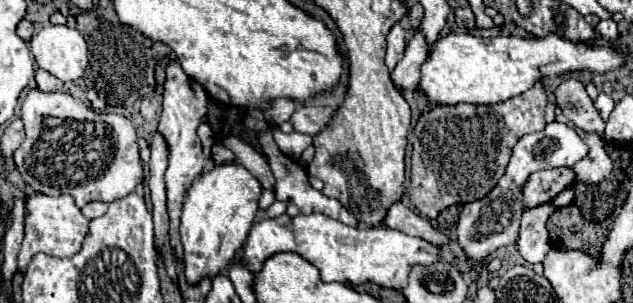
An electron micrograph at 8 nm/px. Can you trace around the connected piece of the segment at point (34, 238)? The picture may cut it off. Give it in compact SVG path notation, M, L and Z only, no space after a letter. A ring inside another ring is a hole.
M41 193L29 195L27 197L27 213L31 213L31 215L25 217L25 235L21 251L17 255L17 269L21 273L27 271L27 265L31 263L33 255L39 251L53 255L53 257L61 257L61 259L73 257L75 253L81 251L81 243L89 233L89 221L81 213L81 209L75 205L71 195L59 195L59 197L49 197L49 195L41 195ZM51 227L53 227L53 233L51 233ZM35 229L41 229L41 231L35 231Z

